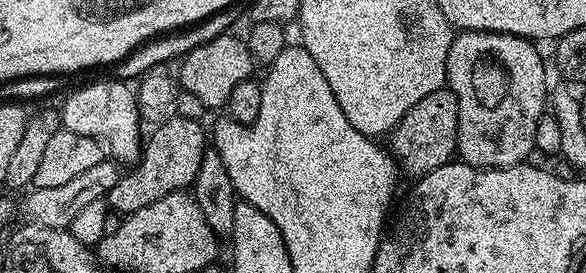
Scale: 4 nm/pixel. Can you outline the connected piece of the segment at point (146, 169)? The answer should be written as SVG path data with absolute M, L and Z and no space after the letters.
M179 113L174 119L158 124L152 130L155 132L146 136L141 158L132 166L136 167L109 189L105 202L116 216L129 216L137 209L153 205L153 201L161 201L169 193L187 191L194 184L197 169L201 169L201 157L209 150L209 135L197 120L186 119L184 115Z

